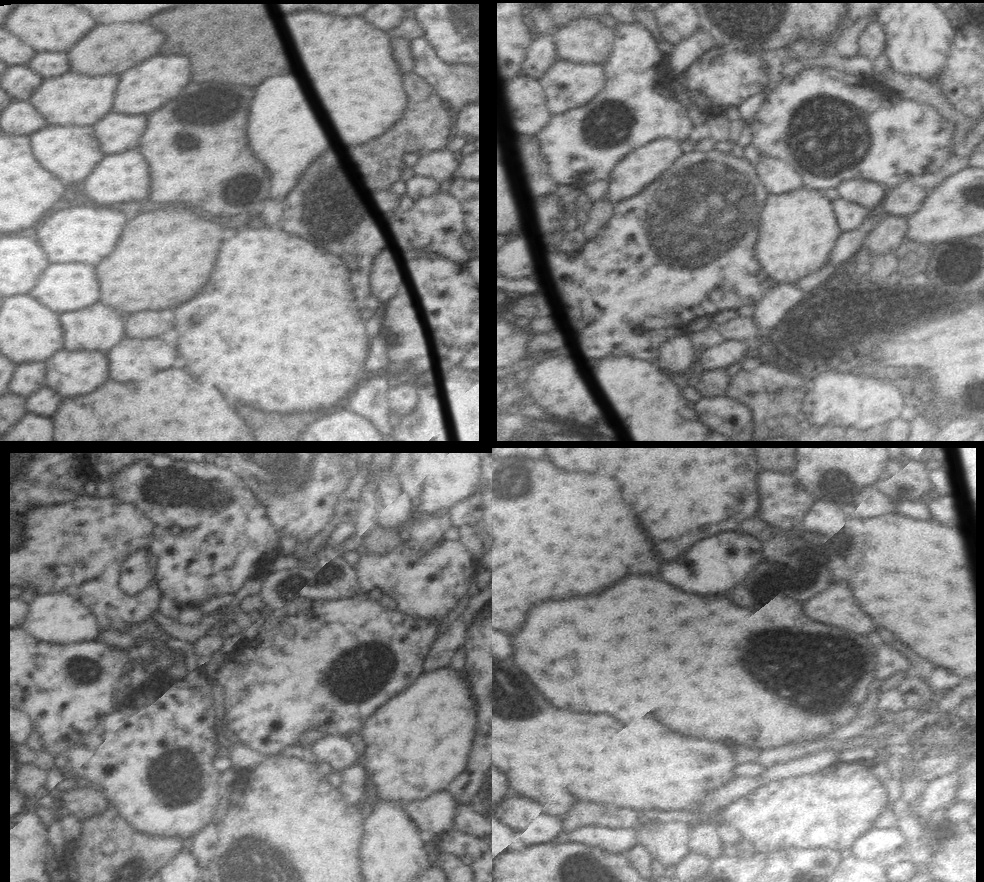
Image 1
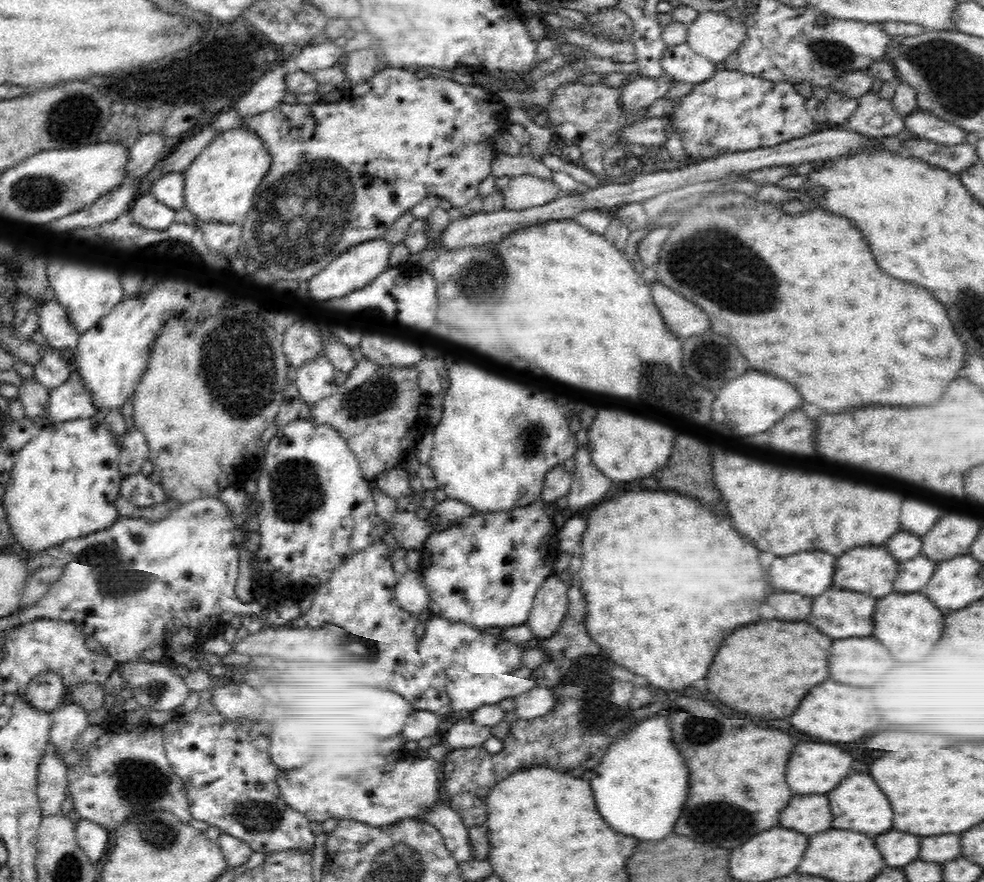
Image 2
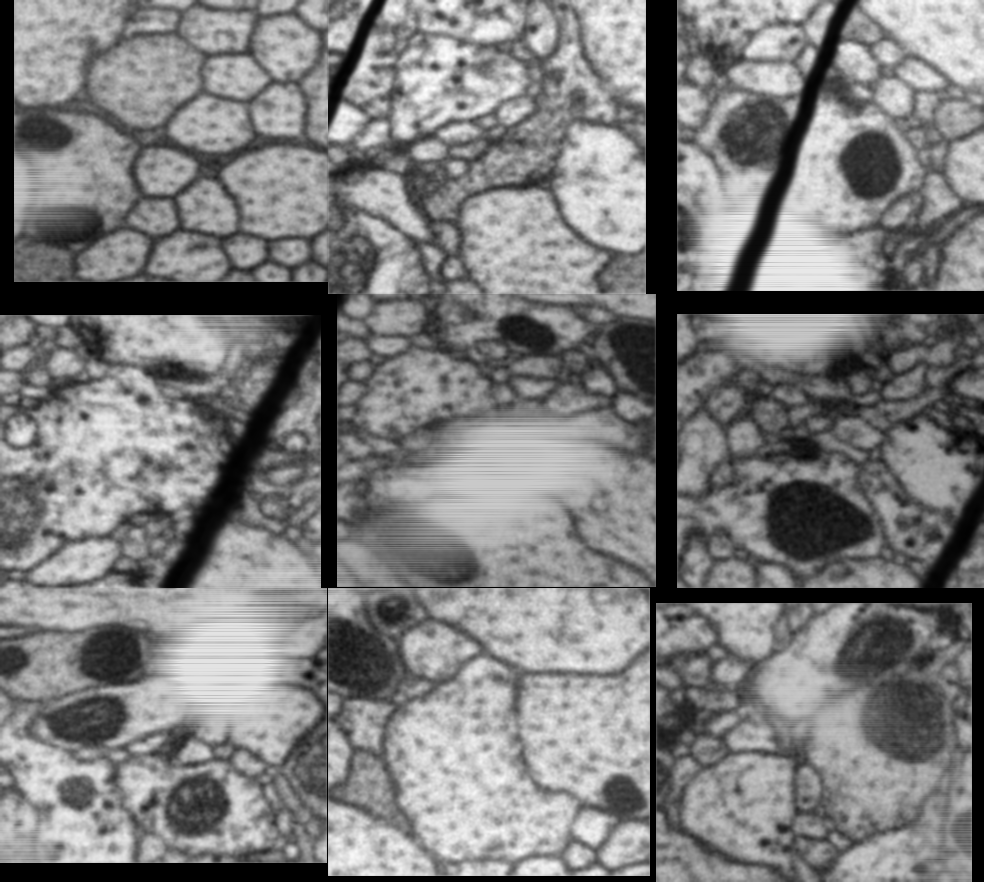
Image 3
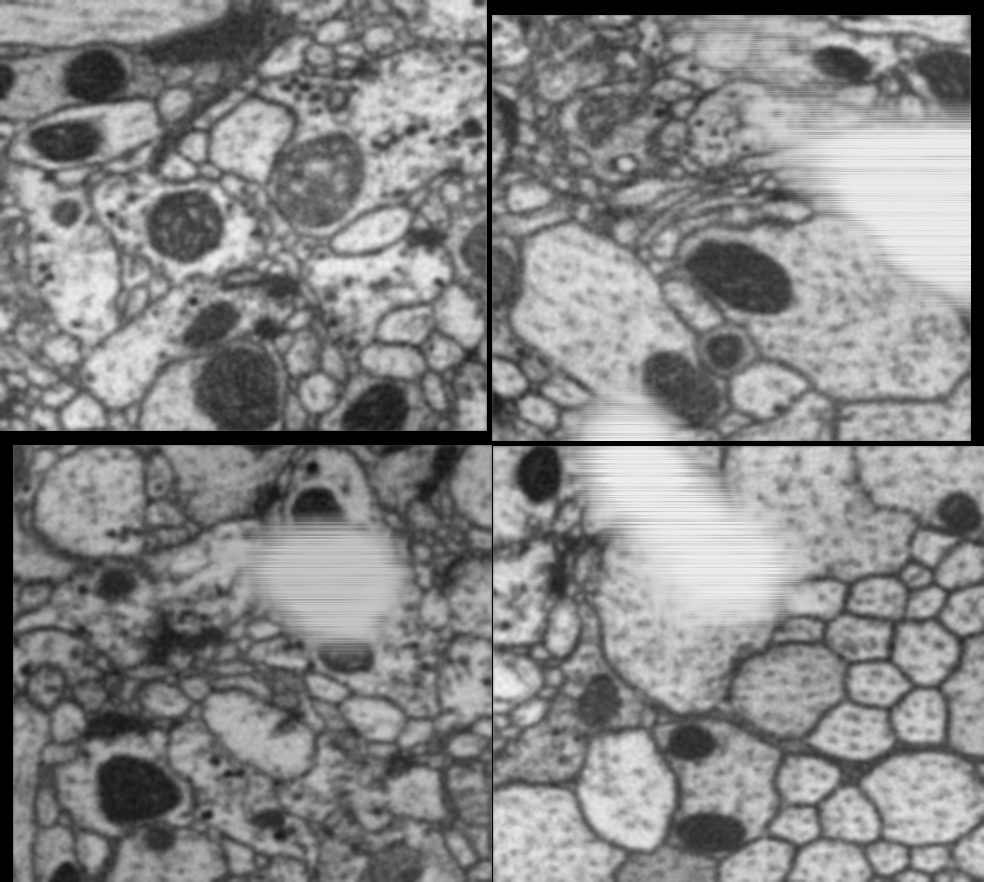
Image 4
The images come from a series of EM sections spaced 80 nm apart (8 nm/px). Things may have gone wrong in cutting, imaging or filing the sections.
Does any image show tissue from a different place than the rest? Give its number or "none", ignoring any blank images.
none

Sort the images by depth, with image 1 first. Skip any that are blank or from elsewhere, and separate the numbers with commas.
1, 2, 4, 3

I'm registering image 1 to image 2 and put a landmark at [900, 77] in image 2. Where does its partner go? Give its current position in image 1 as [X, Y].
[644, 880]

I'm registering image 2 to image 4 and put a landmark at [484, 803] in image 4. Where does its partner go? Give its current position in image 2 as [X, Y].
[487, 797]

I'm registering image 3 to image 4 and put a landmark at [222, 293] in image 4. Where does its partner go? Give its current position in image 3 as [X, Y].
[885, 619]

